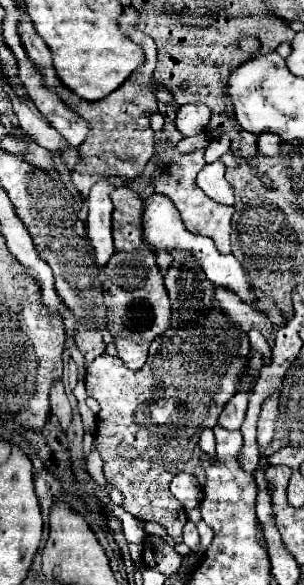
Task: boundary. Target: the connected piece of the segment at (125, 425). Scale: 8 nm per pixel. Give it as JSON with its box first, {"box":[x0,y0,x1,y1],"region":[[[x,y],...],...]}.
{"box":[87,306,247,542],"region":[[[213,306],[207,318],[197,326],[179,326],[177,322],[173,322],[173,326],[163,336],[153,340],[151,356],[141,370],[129,370],[123,366],[121,358],[113,356],[97,356],[87,366],[87,394],[101,406],[101,412],[97,414],[97,434],[93,448],[103,460],[105,480],[123,494],[125,512],[133,514],[141,522],[159,522],[175,542],[181,542],[181,530],[189,518],[177,498],[173,498],[173,494],[169,492],[169,482],[185,468],[185,464],[193,456],[199,434],[205,428],[213,428],[217,424],[223,406],[235,396],[237,378],[245,370],[247,356],[247,334],[239,332]]]}

